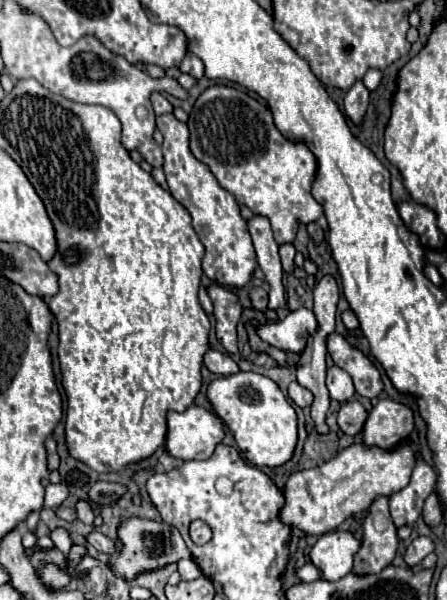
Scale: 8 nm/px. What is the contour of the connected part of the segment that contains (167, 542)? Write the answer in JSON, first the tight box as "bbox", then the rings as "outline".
{"bbox":[109,518,191,580],"outline":[[[127,518],[119,526],[119,540],[123,544],[119,558],[109,566],[117,576],[123,580],[131,580],[135,574],[143,570],[161,568],[169,562],[179,562],[181,558],[191,558],[189,548],[185,546],[177,528],[169,526],[167,522],[153,522],[143,518]]]}

